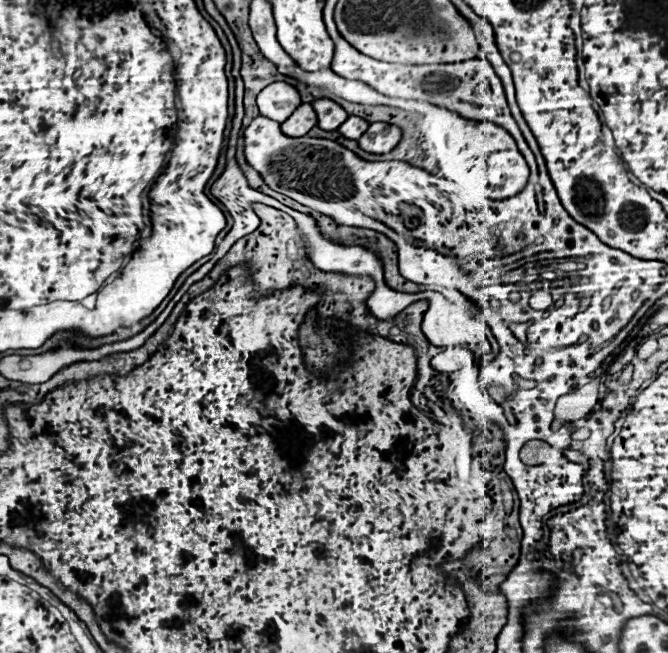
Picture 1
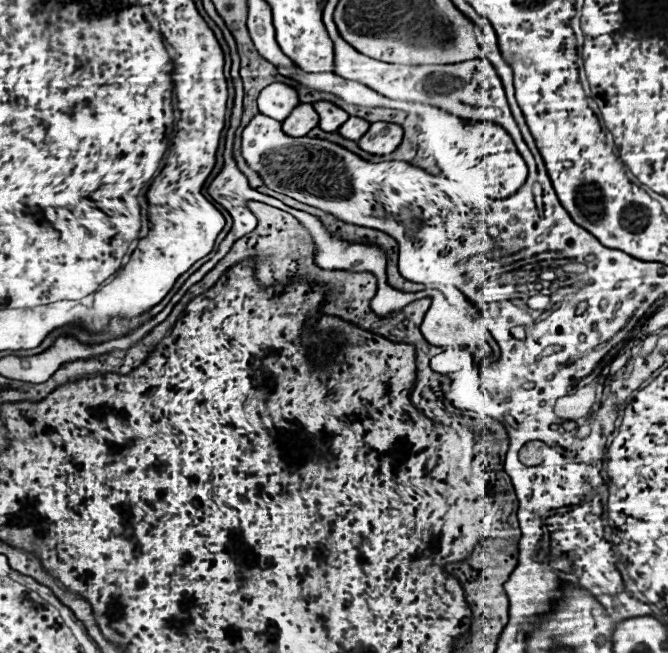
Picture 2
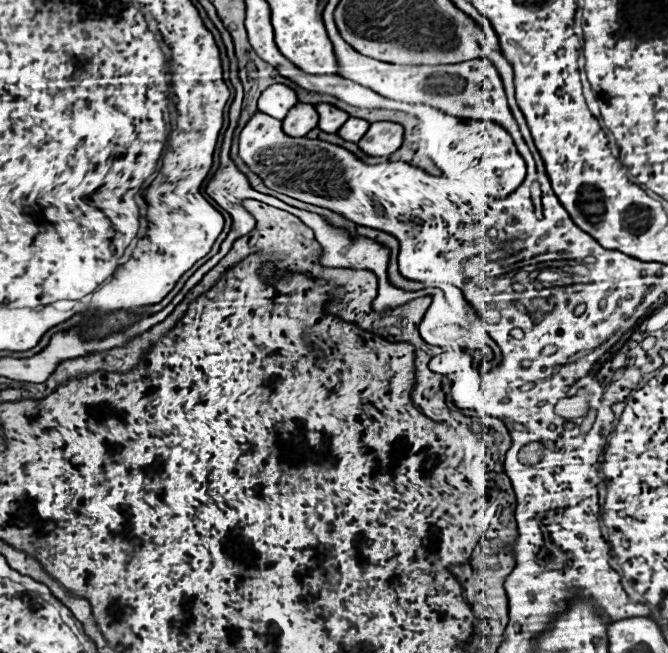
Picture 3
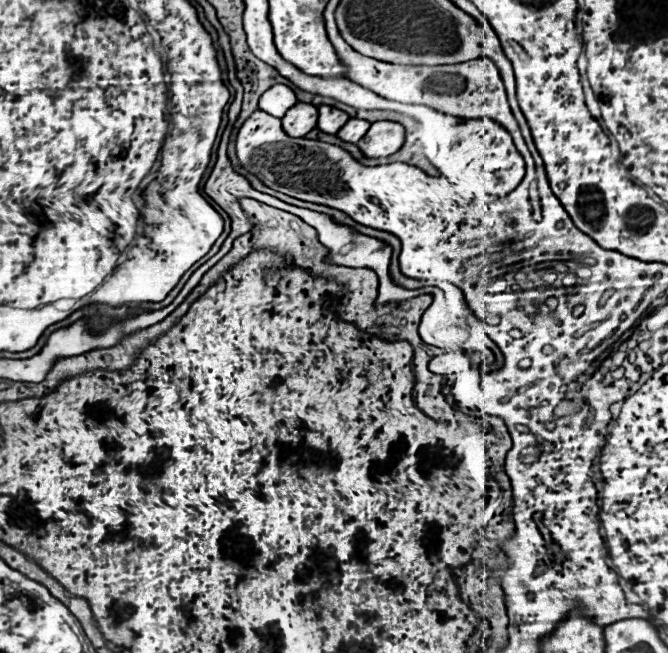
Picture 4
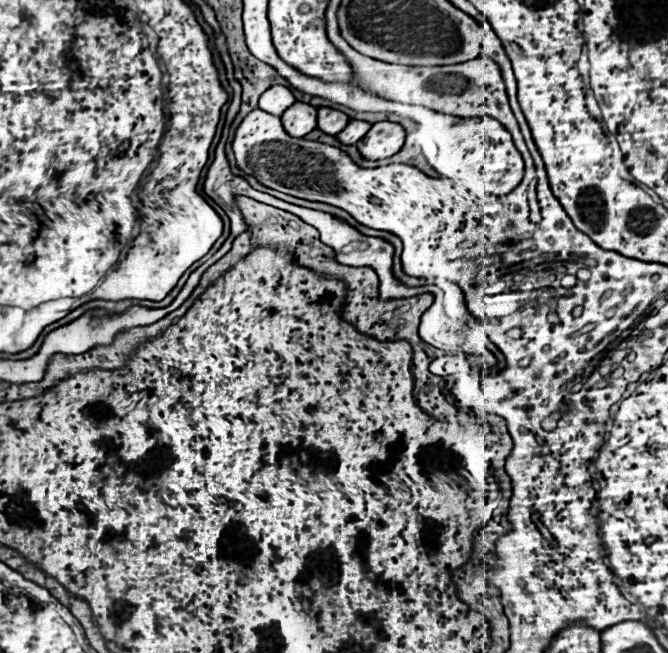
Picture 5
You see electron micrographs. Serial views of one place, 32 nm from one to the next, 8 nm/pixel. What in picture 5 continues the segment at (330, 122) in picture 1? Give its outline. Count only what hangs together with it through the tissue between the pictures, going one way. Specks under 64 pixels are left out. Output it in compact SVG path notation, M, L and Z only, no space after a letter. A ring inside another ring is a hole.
M320 106L318 108L318 128L324 132L324 134L332 134L336 136L346 124L348 124L348 116L340 110L334 110L334 108L326 108L326 106Z

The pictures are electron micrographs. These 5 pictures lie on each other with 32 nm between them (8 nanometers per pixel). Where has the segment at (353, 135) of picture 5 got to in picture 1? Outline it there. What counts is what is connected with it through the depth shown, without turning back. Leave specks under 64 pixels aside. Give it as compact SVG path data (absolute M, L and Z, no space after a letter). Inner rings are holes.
M348 116L346 124L342 124L342 128L338 128L338 132L350 140L358 140L366 130L368 130L370 122L358 118L358 116Z

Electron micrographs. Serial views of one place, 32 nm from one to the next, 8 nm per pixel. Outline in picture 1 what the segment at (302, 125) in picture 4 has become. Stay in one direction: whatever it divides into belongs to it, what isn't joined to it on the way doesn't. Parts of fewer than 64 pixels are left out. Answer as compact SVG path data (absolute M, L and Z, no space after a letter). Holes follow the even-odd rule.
M302 104L286 122L282 122L282 132L286 136L300 138L306 136L314 126L316 126L316 112L312 110L310 104Z

